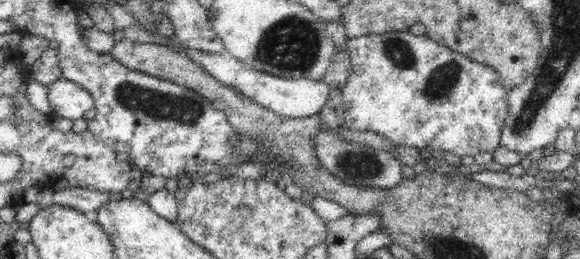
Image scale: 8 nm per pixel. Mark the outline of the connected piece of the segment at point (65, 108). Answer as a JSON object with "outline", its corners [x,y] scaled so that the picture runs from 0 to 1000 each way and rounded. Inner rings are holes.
{"outline":[[[100,301],[93,309],[88,324],[81,328],[83,375],[88,413],[98,448],[105,448],[116,463],[133,463],[136,456],[145,456],[147,432],[157,425],[162,409],[160,367],[138,324],[112,309],[109,301]]]}

